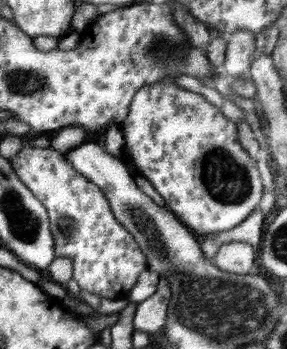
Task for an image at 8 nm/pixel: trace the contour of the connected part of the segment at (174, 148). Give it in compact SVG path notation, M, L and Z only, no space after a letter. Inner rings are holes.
M172 81L153 83L151 86L146 85L135 91L133 99L130 102L128 115L118 126L122 130L122 133L124 133L124 139L126 139L123 149L124 154L130 161L133 161L135 171L150 181L154 189L162 195L162 199L165 201L165 208L173 212L176 219L180 220L180 223L183 223L195 235L216 234L228 231L233 227L239 226L259 206L263 188L260 172L258 172L256 166L257 159L252 159L248 155L248 152L240 145L237 125L226 119L224 114L215 105L204 99L203 95L195 91L185 90L183 87L178 87Z

